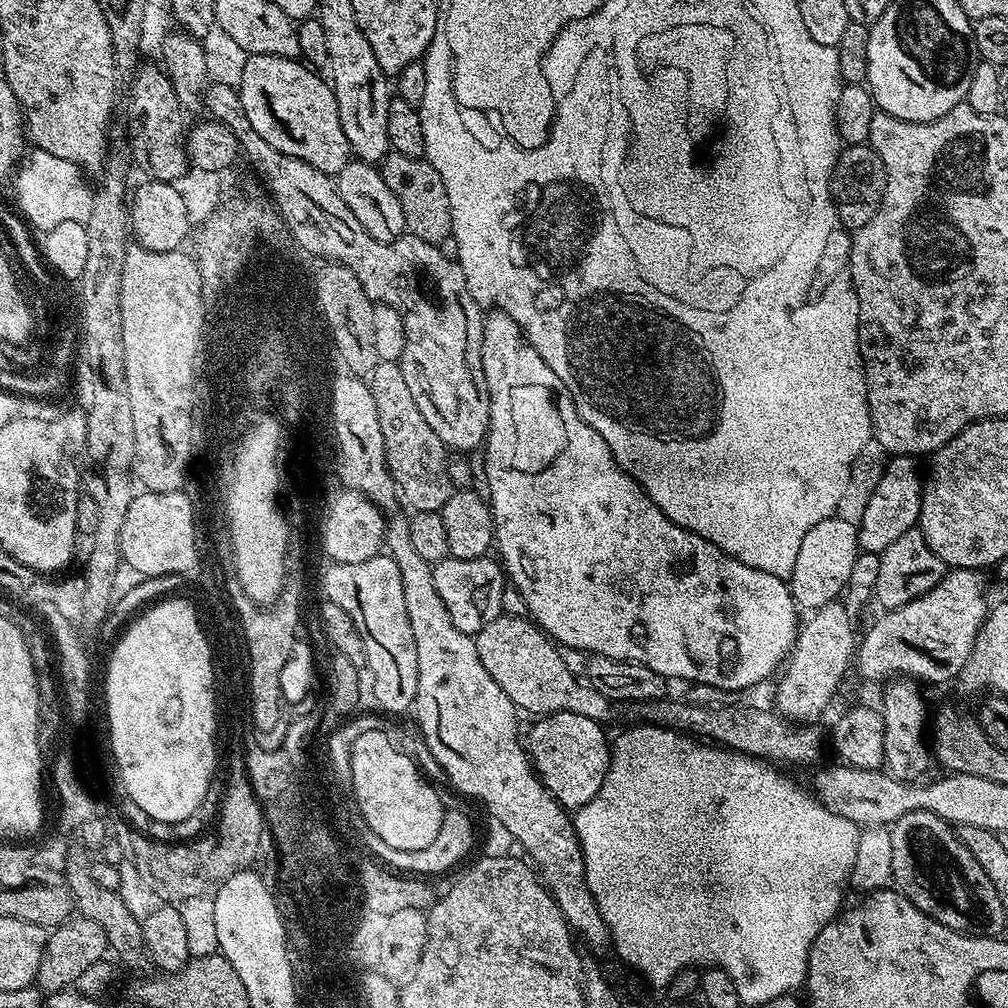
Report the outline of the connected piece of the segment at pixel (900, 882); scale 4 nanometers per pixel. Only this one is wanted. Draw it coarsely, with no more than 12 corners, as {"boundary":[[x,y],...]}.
{"boundary":[[953,825],[890,828],[892,879],[966,936],[999,937],[1002,902]]}

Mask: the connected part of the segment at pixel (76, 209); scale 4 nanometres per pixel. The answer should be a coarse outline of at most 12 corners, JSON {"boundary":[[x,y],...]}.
{"boundary":[[39,149],[20,178],[45,232],[87,224],[93,191],[76,164]]}

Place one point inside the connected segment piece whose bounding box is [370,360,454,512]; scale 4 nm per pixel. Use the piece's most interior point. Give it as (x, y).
(418, 460)

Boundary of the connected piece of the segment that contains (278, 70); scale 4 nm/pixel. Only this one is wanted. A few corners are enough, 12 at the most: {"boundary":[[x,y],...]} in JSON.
{"boundary":[[249,56],[250,126],[335,177],[350,149],[327,79],[299,59]]}

